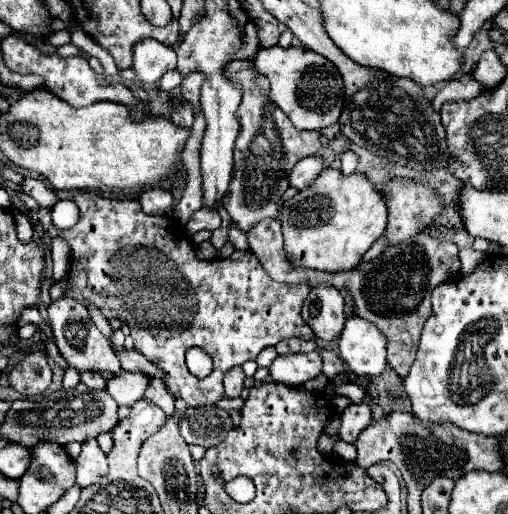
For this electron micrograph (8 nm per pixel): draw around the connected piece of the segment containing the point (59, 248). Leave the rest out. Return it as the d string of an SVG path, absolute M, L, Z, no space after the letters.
M53 238L51 258L53 258L53 280L59 280L69 270L69 244L65 244L65 240Z

